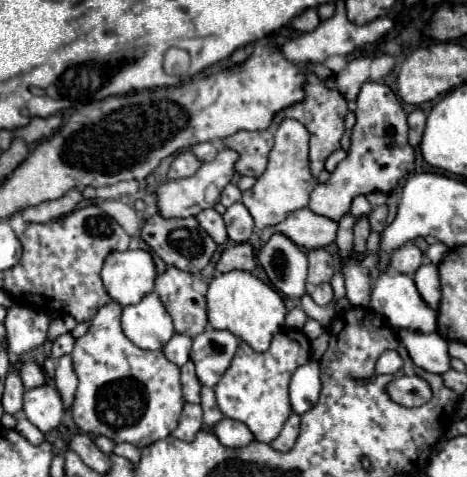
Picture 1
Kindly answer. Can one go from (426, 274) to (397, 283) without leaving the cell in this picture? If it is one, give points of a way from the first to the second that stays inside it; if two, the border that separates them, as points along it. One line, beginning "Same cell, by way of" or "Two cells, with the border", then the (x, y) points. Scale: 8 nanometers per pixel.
Two cells, with the border (413, 277), (423, 301), (437, 312)

